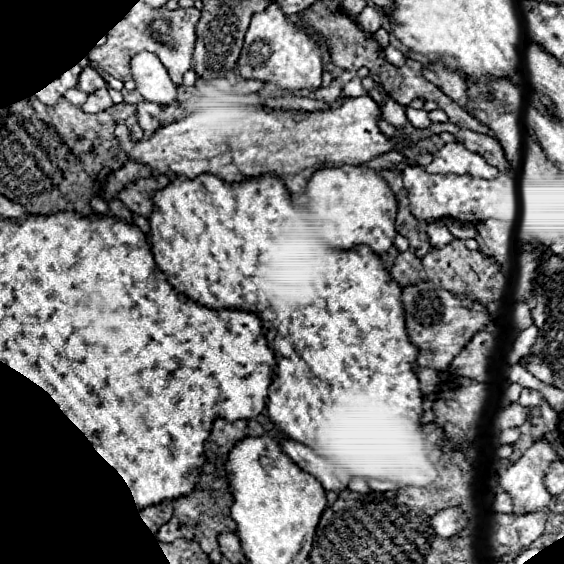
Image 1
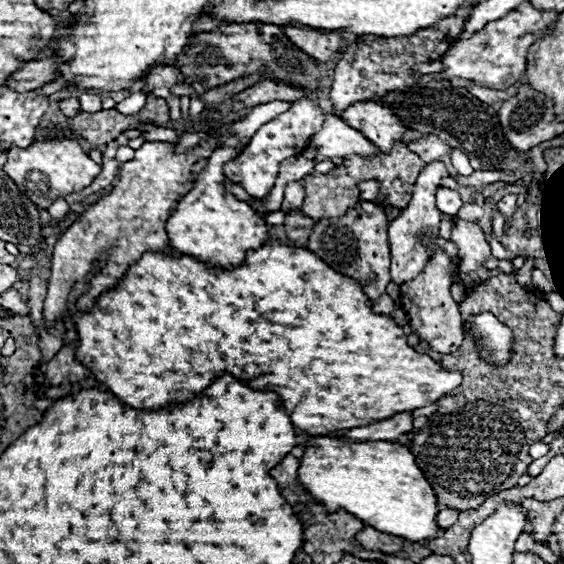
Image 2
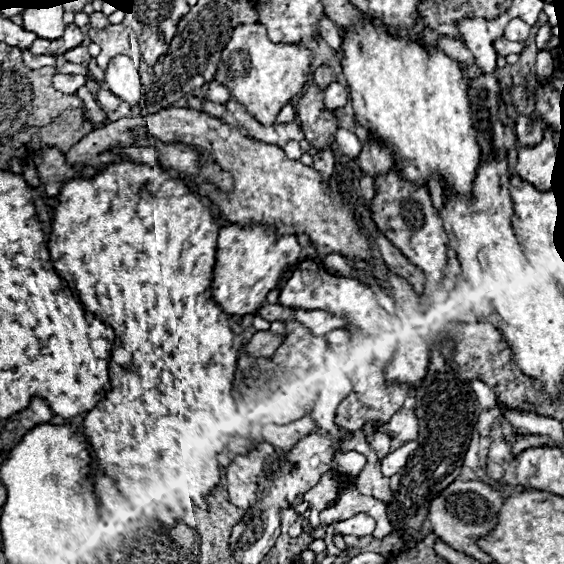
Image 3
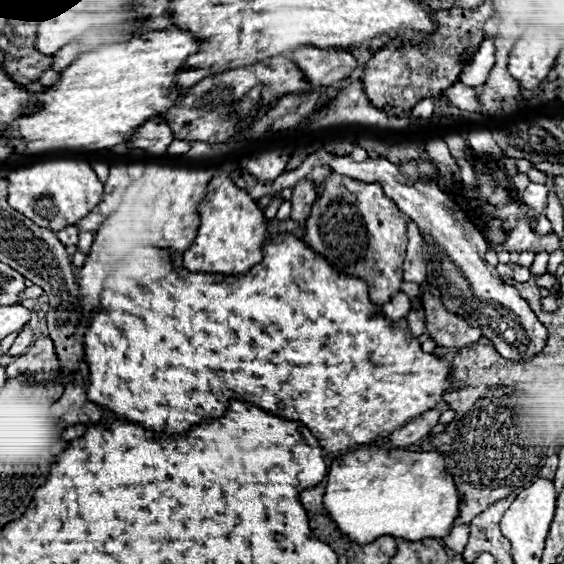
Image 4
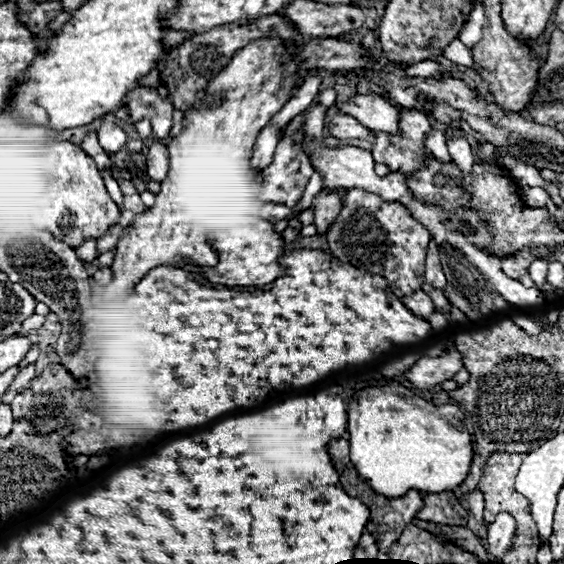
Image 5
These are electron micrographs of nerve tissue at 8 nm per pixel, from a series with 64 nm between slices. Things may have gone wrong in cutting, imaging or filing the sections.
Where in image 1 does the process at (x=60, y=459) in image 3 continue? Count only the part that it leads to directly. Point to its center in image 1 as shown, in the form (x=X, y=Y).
(x=277, y=506)

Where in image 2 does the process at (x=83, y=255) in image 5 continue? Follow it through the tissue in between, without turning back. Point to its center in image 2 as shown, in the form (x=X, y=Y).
(x=60, y=209)

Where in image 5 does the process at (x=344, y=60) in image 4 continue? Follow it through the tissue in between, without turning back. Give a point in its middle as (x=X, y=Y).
(x=319, y=21)

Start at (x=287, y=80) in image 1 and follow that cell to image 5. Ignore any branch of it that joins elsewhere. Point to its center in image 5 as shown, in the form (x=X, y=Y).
(x=76, y=205)

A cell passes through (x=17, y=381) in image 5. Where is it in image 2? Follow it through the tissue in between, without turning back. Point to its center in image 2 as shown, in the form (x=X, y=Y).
(x=11, y=300)

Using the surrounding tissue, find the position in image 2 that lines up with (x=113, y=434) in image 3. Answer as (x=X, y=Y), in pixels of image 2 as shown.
(x=321, y=406)

